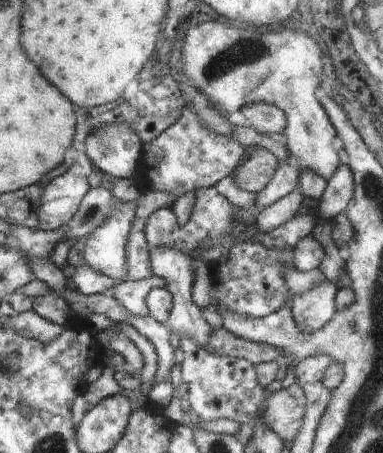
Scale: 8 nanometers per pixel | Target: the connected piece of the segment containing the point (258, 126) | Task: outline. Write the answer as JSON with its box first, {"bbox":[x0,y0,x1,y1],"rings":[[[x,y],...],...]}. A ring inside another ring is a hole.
{"bbox":[240,103,287,136],"rings":[[[254,103],[243,106],[240,111],[247,120],[245,125],[255,128],[258,133],[278,133],[283,136],[287,132],[286,117],[276,105]]]}

